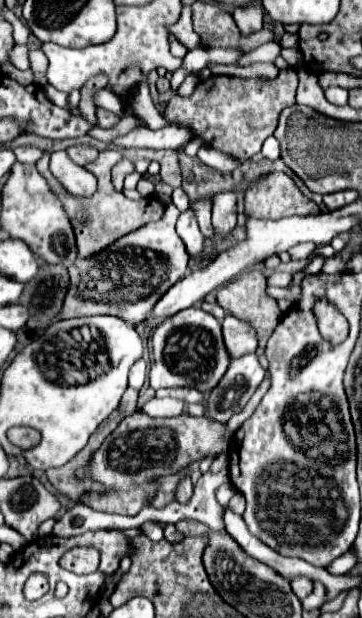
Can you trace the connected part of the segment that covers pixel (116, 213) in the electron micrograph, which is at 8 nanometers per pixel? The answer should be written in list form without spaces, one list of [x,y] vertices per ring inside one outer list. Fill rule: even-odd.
[[[103,149],[99,153],[99,157],[93,163],[87,163],[87,169],[97,177],[99,187],[97,187],[97,195],[91,195],[89,199],[77,199],[75,195],[67,193],[65,187],[49,173],[49,151],[43,151],[43,157],[37,163],[39,173],[47,179],[51,191],[59,197],[59,201],[63,203],[73,229],[75,229],[75,237],[77,237],[77,249],[79,255],[83,259],[89,259],[89,255],[97,255],[97,251],[109,247],[109,243],[115,243],[121,235],[127,235],[139,227],[143,227],[149,221],[157,221],[163,215],[163,205],[151,195],[151,197],[143,197],[141,201],[131,201],[127,199],[123,193],[117,193],[113,183],[111,183],[111,167],[115,163],[119,163],[123,159],[123,153],[117,149]]]

